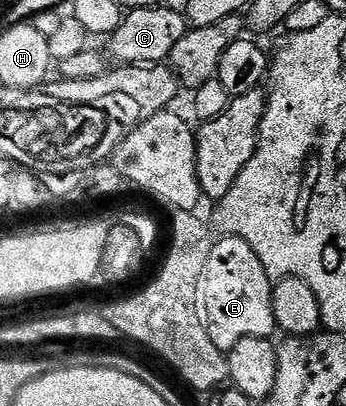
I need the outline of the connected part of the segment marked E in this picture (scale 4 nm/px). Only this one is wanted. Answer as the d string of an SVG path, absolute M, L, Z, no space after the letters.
M232 235L216 238L211 244L209 261L205 261L205 269L197 281L197 313L201 317L201 325L205 325L205 333L209 333L209 341L213 341L219 351L226 353L245 337L271 339L277 331L272 290L273 281L265 273L257 253L253 253L248 243Z

